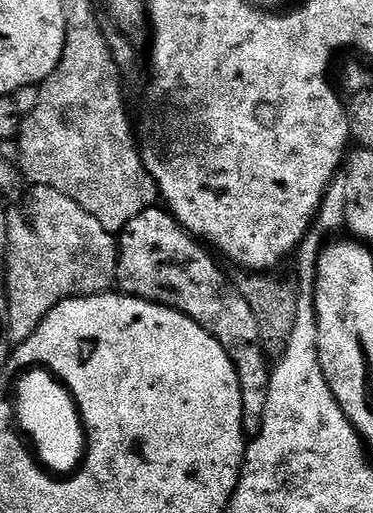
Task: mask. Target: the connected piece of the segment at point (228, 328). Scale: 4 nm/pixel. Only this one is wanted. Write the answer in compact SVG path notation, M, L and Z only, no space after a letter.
M151 208L140 212L136 220L128 220L117 244L117 289L131 298L180 311L226 349L242 389L242 429L250 436L258 434L268 404L272 370L262 351L260 332L256 332L256 316L252 316L248 300L240 296L228 274L226 278L225 272L214 263L215 255L165 208Z

